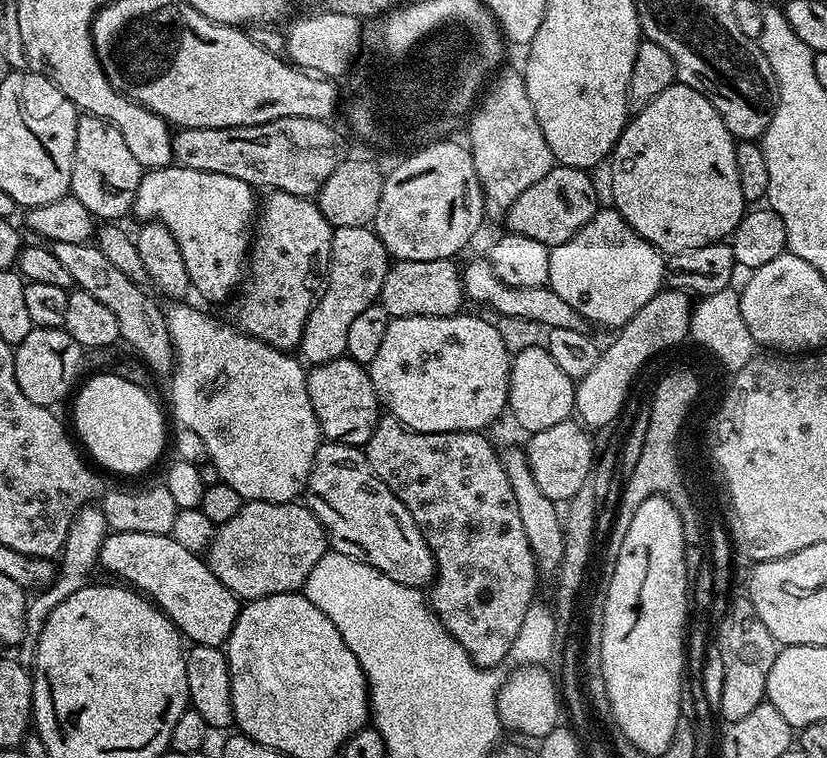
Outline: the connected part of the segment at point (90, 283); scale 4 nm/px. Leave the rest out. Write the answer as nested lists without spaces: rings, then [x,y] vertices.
[[[55,242],[51,245],[54,258],[70,270],[70,276],[75,287],[86,294],[94,294],[102,306],[106,306],[118,318],[120,323],[120,340],[133,348],[135,355],[143,360],[153,373],[167,373],[174,364],[172,339],[168,333],[168,323],[164,320],[165,309],[159,308],[152,301],[151,291],[143,292],[141,285],[135,280],[126,278],[118,266],[112,265],[110,258],[102,254],[99,246],[91,243],[75,244],[74,242]]]

